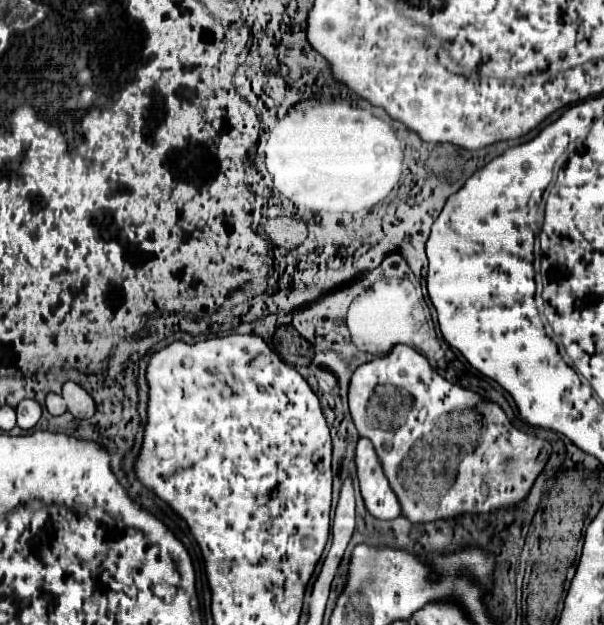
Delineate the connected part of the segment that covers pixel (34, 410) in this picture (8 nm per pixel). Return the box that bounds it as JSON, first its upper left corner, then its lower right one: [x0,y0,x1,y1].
[16,399,42,431]

